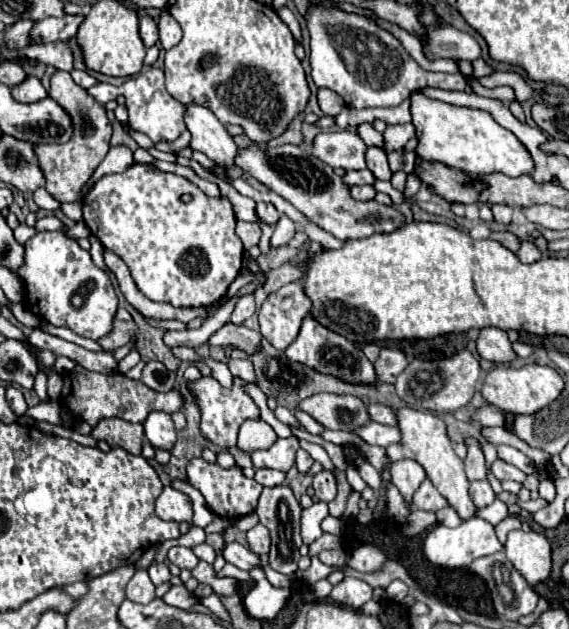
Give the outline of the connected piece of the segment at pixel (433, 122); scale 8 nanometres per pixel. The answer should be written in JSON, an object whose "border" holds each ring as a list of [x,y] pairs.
{"border":[[[415,91],[411,95],[411,115],[417,129],[417,161],[441,161],[449,167],[461,169],[471,175],[479,173],[503,173],[507,177],[519,177],[523,173],[533,175],[535,161],[527,147],[505,127],[501,127],[487,111],[447,105],[443,101],[427,99]]]}

